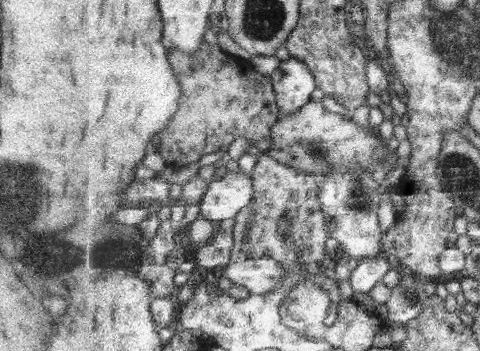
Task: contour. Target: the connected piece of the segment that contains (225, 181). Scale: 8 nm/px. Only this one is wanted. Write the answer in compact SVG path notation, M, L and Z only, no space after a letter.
M239 170L227 172L220 180L214 179L203 194L196 213L204 219L219 222L238 216L254 199L253 176L246 176Z

